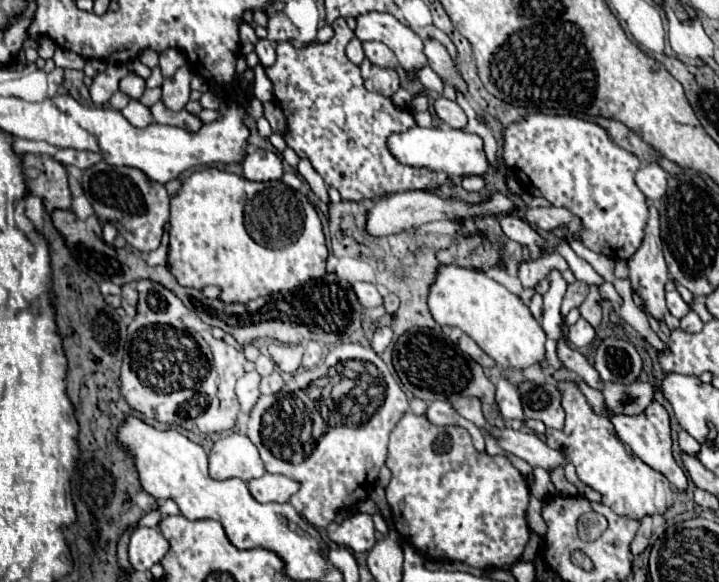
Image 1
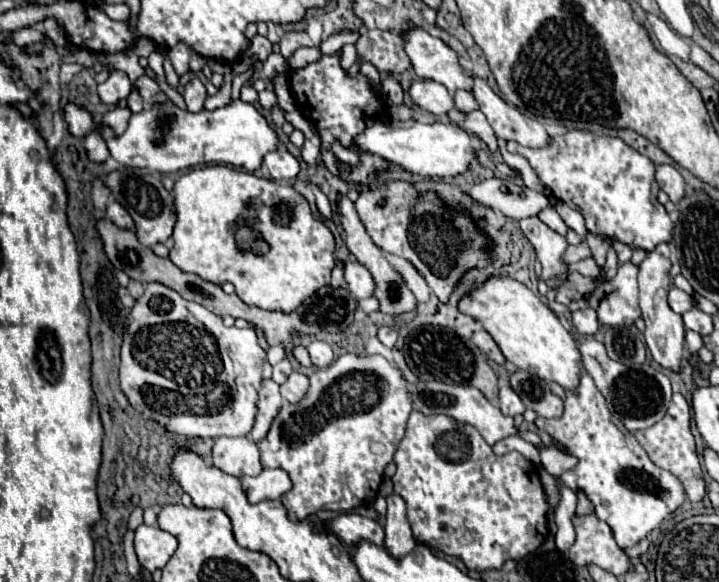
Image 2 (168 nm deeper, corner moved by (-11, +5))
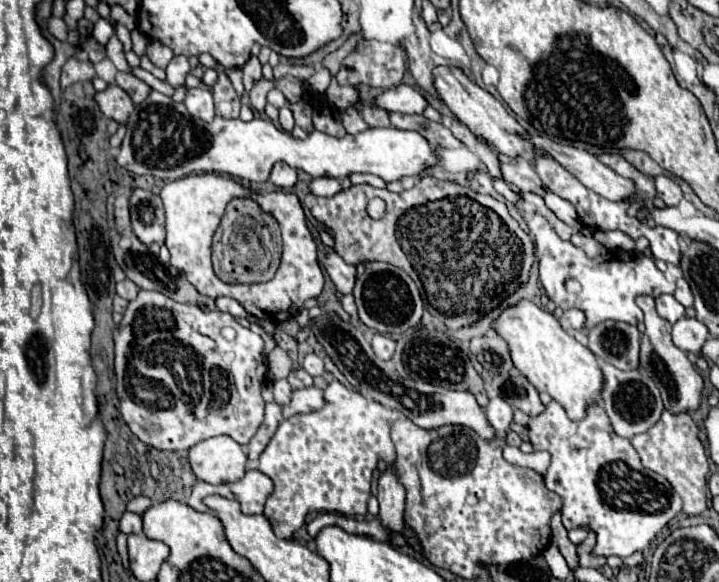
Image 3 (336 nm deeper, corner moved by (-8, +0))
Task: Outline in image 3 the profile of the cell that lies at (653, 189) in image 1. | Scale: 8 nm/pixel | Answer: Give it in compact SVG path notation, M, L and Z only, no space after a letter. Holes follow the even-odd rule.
M656 176L656 190L658 190L658 196L666 202L666 206L676 206L682 198L682 190L680 186L668 178L668 176Z

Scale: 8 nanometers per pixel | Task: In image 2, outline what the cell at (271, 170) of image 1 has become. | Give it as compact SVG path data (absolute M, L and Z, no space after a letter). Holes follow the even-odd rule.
M283 145L279 149L267 153L263 157L263 165L267 167L271 179L275 179L275 181L293 179L299 173L299 161Z

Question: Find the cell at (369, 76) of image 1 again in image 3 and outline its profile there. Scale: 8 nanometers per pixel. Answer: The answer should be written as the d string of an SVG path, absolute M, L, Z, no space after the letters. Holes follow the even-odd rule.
M394 112L390 114L390 122L394 128L398 130L414 130L418 134L422 134L432 146L442 146L442 148L454 148L454 144L460 146L460 142L456 142L456 138L452 136L452 132L440 124L440 122L432 122L420 114L400 114Z

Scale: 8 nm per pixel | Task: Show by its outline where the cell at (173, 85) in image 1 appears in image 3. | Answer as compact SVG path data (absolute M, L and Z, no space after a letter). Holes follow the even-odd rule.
M190 88L184 100L188 112L194 118L200 118L204 122L212 122L214 120L214 102L212 102L212 94L208 90L200 90L200 88Z

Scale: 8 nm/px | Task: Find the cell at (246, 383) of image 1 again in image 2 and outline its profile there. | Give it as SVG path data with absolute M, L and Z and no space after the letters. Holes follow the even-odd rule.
M265 379L261 383L259 399L257 399L257 415L255 415L255 423L251 431L253 441L261 441L265 437L275 413L279 411L281 401L283 397L279 395L279 385L273 379Z

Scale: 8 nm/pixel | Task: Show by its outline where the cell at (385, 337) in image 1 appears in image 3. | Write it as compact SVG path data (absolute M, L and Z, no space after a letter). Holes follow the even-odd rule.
M376 334L374 340L372 340L372 348L376 352L376 356L380 356L382 360L390 360L392 354L394 354L394 346L396 342L384 334Z

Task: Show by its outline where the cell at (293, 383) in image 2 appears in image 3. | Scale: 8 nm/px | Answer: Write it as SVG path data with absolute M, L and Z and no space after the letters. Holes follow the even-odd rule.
M310 386L310 388L294 390L292 402L284 406L284 416L290 418L292 414L300 414L300 412L316 412L322 406L324 406L324 392L320 388Z

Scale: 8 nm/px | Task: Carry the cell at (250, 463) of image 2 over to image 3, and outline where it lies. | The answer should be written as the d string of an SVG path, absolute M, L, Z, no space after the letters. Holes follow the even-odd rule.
M216 436L192 446L188 460L198 480L222 484L236 482L244 476L248 456L236 440L228 436Z

